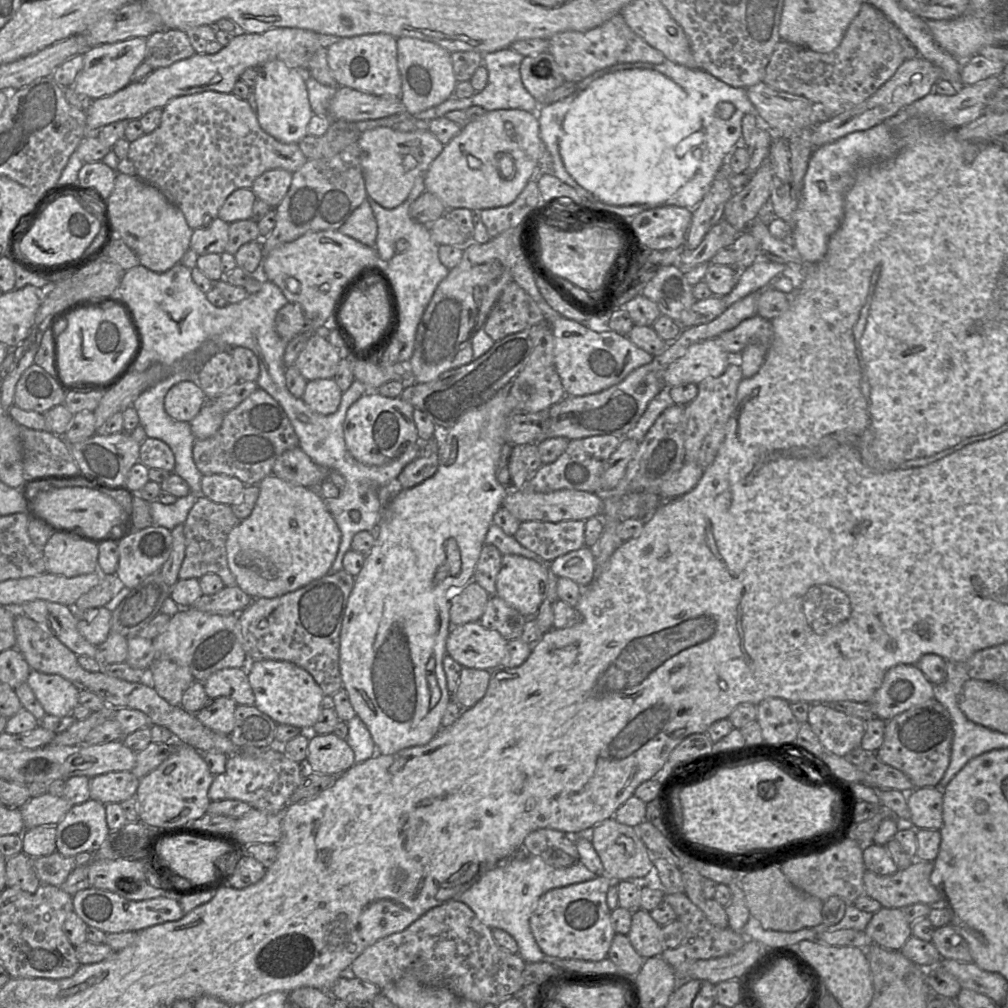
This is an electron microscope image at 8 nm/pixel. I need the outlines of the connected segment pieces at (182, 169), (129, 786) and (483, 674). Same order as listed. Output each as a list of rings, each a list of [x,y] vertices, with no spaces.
[[[213,91],[202,92],[194,95],[182,96],[172,99],[163,109],[161,123],[157,129],[150,134],[144,134],[137,140],[130,143],[129,152],[126,158],[119,161],[117,173],[124,173],[135,176],[142,181],[157,188],[173,205],[177,206],[184,214],[191,229],[207,226],[213,219],[218,217],[220,207],[227,197],[239,188],[250,188],[254,180],[262,173],[273,169],[283,169],[292,174],[300,169],[308,161],[298,144],[283,143],[268,135],[259,125],[257,115],[251,109],[247,100],[241,100],[232,93],[224,94]]]
[[[114,771],[90,778],[90,798],[102,804],[121,803],[136,794],[140,779],[131,771]]]
[[[462,667],[458,688],[454,693],[454,700],[463,709],[474,706],[484,697],[489,681],[490,671]]]

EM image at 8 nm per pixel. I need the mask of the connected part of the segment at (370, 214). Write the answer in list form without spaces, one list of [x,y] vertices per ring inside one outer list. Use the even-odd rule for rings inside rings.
[[[424,176],[416,179],[407,199],[394,209],[385,209],[373,199],[367,197],[348,217],[338,231],[358,242],[374,247],[379,262],[384,264],[394,286],[399,307],[399,328],[395,339],[401,342],[400,363],[408,363],[414,348],[417,327],[438,284],[449,274],[439,259],[439,245],[431,238],[429,226],[413,220],[409,215],[411,204],[424,192]],[[399,239],[406,239],[409,248],[396,254],[395,244]]]

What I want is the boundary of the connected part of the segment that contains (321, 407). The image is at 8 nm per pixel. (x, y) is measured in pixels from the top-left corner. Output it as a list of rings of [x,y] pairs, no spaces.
[[[333,378],[316,379],[307,382],[301,399],[312,411],[330,415],[338,409],[342,394]]]

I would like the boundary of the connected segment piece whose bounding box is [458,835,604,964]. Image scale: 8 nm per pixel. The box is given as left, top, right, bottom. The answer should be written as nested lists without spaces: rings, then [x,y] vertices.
[[[589,835],[572,837],[578,851],[578,861],[573,865],[555,868],[539,856],[519,853],[486,872],[458,897],[484,925],[489,928],[499,928],[510,934],[517,943],[517,954],[525,963],[555,964],[556,961],[561,960],[561,958],[545,955],[531,932],[530,916],[535,910],[539,898],[549,890],[589,881],[604,874],[602,862],[591,844]]]

